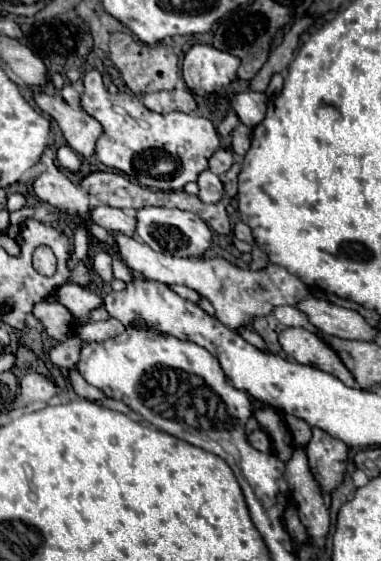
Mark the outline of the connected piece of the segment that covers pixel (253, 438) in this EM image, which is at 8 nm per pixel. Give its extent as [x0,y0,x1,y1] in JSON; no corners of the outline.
[248,430,272,452]

